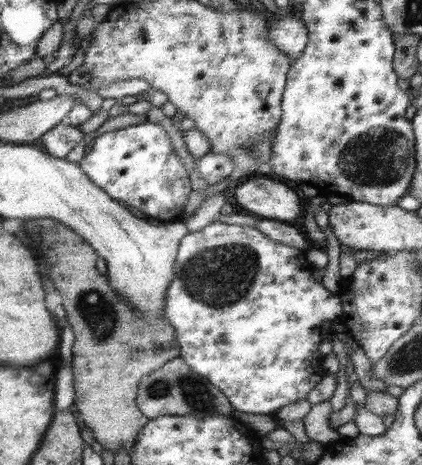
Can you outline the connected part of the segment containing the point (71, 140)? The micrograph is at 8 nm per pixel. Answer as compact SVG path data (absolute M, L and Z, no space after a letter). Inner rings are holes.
M63 122L43 138L44 149L52 156L68 159L70 153L82 143L84 130Z

